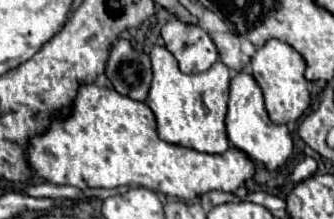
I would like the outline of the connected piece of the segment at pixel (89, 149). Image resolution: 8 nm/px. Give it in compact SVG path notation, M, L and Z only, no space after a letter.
M83 84L73 102L73 112L67 120L51 122L43 136L35 136L29 142L31 168L53 184L69 184L77 188L117 188L117 186L143 186L165 196L193 200L211 190L235 192L241 184L251 180L257 172L257 164L239 148L231 146L225 154L203 154L191 148L167 144L157 136L157 122L151 108L145 102L131 100L117 94L113 88L99 88L97 84Z

